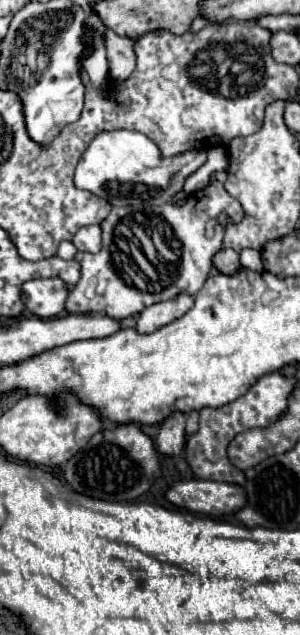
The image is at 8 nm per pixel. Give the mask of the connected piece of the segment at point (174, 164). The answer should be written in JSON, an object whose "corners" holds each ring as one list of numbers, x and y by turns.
{"corners":[[109,130,99,132,83,152,75,168,75,186,105,198,111,206,159,206,171,202,183,188,183,180,207,162,203,150,189,150,163,158,159,148,141,132]]}

